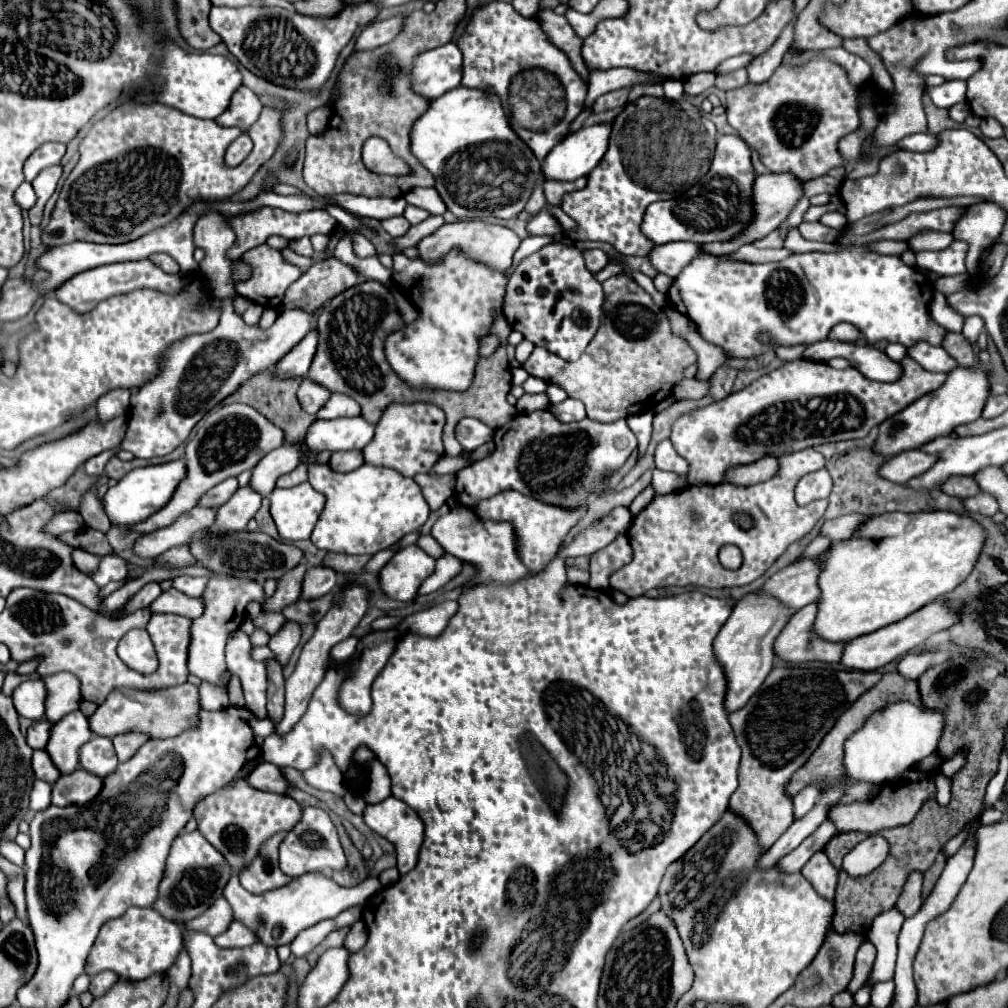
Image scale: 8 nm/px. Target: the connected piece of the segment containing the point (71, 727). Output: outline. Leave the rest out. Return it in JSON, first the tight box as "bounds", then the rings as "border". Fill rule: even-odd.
{"bounds":[48,711,92,773],"border":[[[72,711],[52,725],[52,739],[48,741],[48,755],[60,773],[78,769],[78,751],[92,739],[92,729],[82,711]]]}

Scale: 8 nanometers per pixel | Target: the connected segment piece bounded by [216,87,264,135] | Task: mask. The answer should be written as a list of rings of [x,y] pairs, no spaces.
[[[240,87],[240,91],[236,91],[236,95],[232,97],[228,111],[224,111],[224,115],[216,119],[216,123],[224,127],[239,127],[244,131],[242,135],[248,135],[246,132],[258,119],[262,107],[264,105],[260,103],[260,99],[248,87]]]

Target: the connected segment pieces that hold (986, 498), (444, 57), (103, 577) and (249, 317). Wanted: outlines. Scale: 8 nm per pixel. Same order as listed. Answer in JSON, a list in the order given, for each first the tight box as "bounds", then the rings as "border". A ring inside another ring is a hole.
[{"bounds":[964,491,998,515],"border":[[[980,491],[980,495],[974,495],[974,497],[968,497],[966,501],[964,501],[964,505],[966,505],[966,509],[970,509],[970,511],[978,511],[978,513],[982,513],[982,515],[994,515],[994,513],[998,513],[998,501],[996,501],[996,497],[992,497],[992,495],[988,495],[988,493],[982,493]]]},{"bounds":[412,43,462,99],"border":[[[448,43],[416,57],[412,85],[426,99],[458,87],[462,81],[462,53],[456,43]]]},{"bounds":[90,557,128,587],"border":[[[102,557],[98,563],[98,569],[94,573],[90,573],[90,577],[94,579],[94,583],[98,587],[104,587],[110,581],[120,581],[128,577],[127,562],[118,557]]]},{"bounds":[242,303,262,325],"border":[[[250,303],[250,307],[242,313],[242,319],[244,319],[248,325],[258,325],[260,315],[262,315],[262,307],[256,305],[256,303]]]}]

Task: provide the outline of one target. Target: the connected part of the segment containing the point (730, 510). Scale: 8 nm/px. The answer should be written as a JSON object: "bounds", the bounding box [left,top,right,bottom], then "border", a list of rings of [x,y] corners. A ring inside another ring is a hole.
{"bounds":[610,449,828,597],"border":[[[804,449],[792,455],[784,455],[780,457],[780,475],[776,475],[776,479],[770,479],[768,483],[758,483],[758,485],[750,485],[750,487],[736,487],[732,483],[724,483],[724,485],[712,485],[712,487],[688,487],[684,491],[674,491],[668,495],[656,495],[652,499],[652,503],[642,509],[634,519],[632,525],[628,529],[628,541],[634,549],[634,559],[632,563],[624,565],[622,569],[618,569],[612,577],[610,577],[610,587],[616,591],[622,591],[628,597],[638,597],[644,595],[648,589],[654,587],[670,587],[670,585],[694,585],[694,587],[736,587],[736,585],[748,585],[754,579],[758,579],[764,571],[768,571],[772,567],[772,563],[796,541],[800,541],[806,533],[810,533],[810,529],[818,523],[818,519],[824,515],[828,501],[814,501],[806,507],[800,507],[794,501],[794,487],[796,483],[812,473],[822,469],[826,463],[824,455],[820,455],[814,449]],[[692,511],[698,515],[698,521],[694,521],[690,515]],[[744,513],[752,517],[752,527],[748,531],[742,531],[736,523],[734,523],[734,515]],[[726,543],[734,543],[738,547],[742,547],[742,555],[744,555],[744,563],[740,569],[730,571],[724,569],[718,561],[718,547],[726,545]]]}

